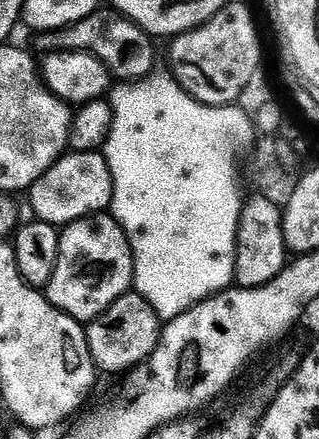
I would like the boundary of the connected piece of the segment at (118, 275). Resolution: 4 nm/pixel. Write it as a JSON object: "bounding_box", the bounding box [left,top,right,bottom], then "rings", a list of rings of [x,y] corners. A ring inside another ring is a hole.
{"bounding_box":[46,214,133,321],"rings":[[[111,214],[88,215],[60,231],[58,265],[46,288],[48,299],[59,311],[81,321],[97,319],[118,297],[129,294],[133,283],[132,250]]]}

